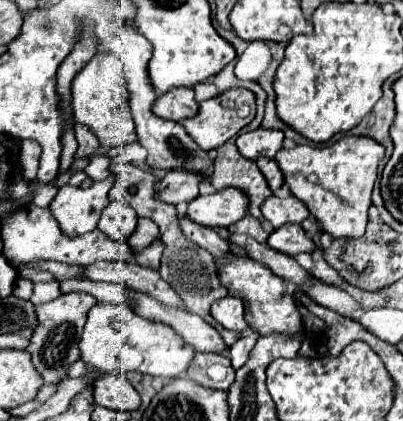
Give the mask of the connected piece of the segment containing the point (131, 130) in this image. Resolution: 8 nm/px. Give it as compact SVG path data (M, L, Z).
M113 52L93 56L93 60L75 76L71 84L73 92L73 112L77 124L87 126L99 140L103 148L125 148L133 142L137 142L135 136L135 124L131 116L129 98L131 92L127 92L127 82L123 80L123 64L115 60Z

